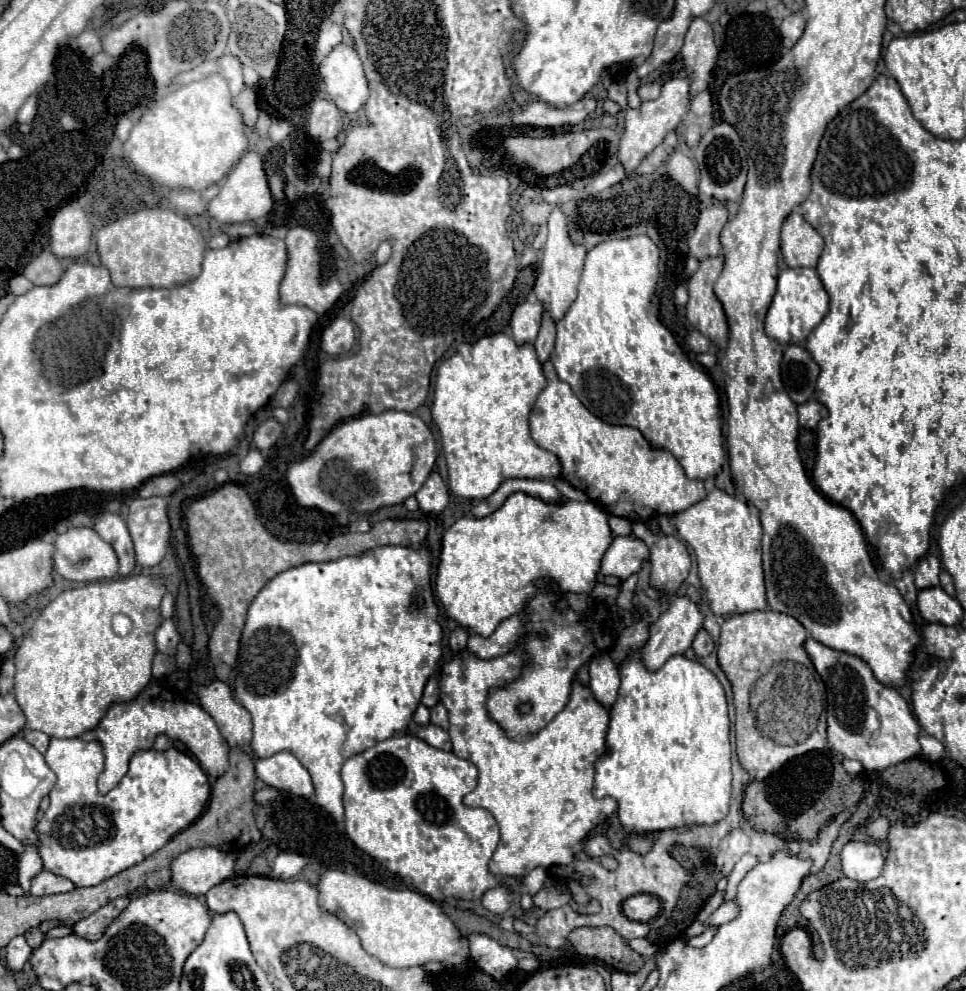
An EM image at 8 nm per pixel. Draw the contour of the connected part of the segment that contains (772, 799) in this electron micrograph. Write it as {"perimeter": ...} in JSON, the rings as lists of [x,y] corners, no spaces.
{"perimeter":[[[809,752],[789,760],[765,780],[751,780],[743,796],[743,814],[753,826],[777,832],[787,840],[813,840],[821,824],[857,804],[863,790],[865,782],[847,774],[831,752]]]}

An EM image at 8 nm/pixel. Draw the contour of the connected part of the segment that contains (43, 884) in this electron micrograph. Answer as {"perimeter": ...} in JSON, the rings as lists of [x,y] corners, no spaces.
{"perimeter":[[[43,870],[35,879],[34,889],[36,896],[49,896],[49,894],[61,894],[71,892],[75,886],[71,880],[65,880],[63,876],[53,876],[53,872]]]}

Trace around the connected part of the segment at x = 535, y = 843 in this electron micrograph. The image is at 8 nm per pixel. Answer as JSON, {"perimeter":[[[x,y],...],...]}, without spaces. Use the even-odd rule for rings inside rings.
{"perimeter":[[[517,646],[515,650],[491,660],[481,660],[471,650],[461,650],[443,664],[441,676],[441,702],[449,710],[449,736],[453,742],[453,752],[459,758],[471,760],[479,770],[479,784],[463,798],[463,804],[467,808],[485,808],[491,812],[501,832],[501,840],[489,862],[489,868],[497,878],[527,876],[537,866],[551,868],[569,864],[573,860],[573,854],[583,848],[581,840],[589,834],[589,830],[593,830],[599,822],[617,810],[617,802],[613,798],[595,800],[591,794],[593,766],[601,752],[605,752],[605,728],[609,722],[609,710],[595,700],[589,686],[573,680],[569,704],[537,734],[509,738],[503,726],[489,716],[489,690],[513,684],[527,664],[531,664],[531,656],[523,650],[523,646]]]}

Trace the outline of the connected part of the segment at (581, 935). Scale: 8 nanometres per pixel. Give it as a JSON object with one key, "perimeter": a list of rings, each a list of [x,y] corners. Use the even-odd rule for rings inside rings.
{"perimeter":[[[609,926],[575,928],[567,940],[577,954],[599,958],[619,972],[637,972],[643,966],[643,956],[631,950],[625,940],[617,936],[617,932],[613,932]]]}

